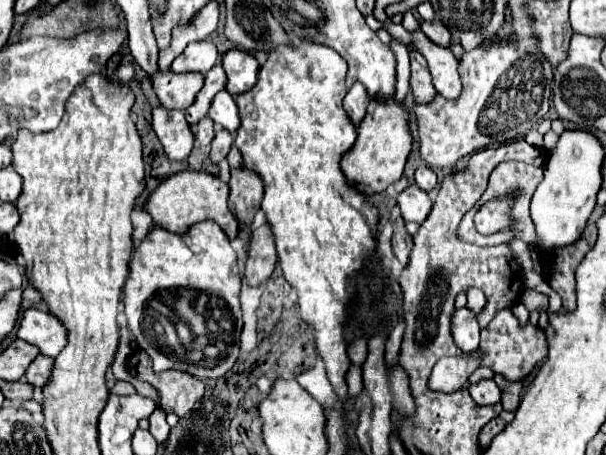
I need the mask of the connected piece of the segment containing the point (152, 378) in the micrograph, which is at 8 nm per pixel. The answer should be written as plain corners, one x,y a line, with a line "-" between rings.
140,350
136,376
160,392
160,406
164,412
174,412
180,418
184,418
204,394
204,384
186,372
168,370
156,374
144,350

